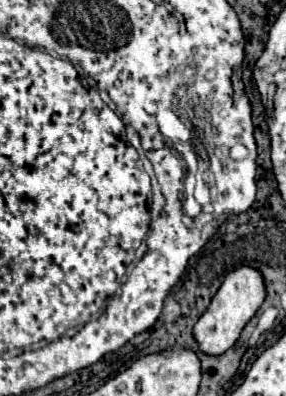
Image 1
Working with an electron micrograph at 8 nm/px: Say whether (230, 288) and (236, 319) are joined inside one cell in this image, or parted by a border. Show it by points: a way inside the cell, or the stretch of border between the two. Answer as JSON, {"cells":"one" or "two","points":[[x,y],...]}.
{"cells":"one","points":[[230,304]]}

